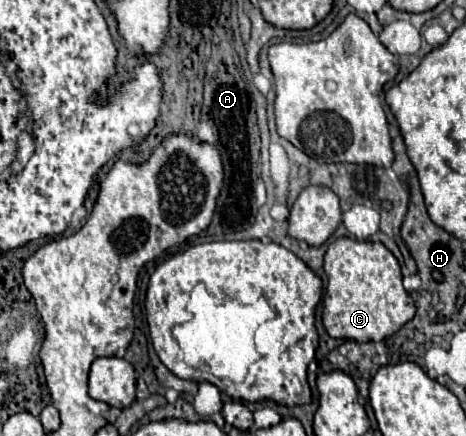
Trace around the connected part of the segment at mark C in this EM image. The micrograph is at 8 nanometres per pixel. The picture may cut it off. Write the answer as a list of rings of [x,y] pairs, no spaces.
[[[334,240],[324,256],[328,286],[324,296],[324,326],[332,338],[356,342],[380,342],[414,318],[416,306],[402,286],[400,264],[382,242]]]

